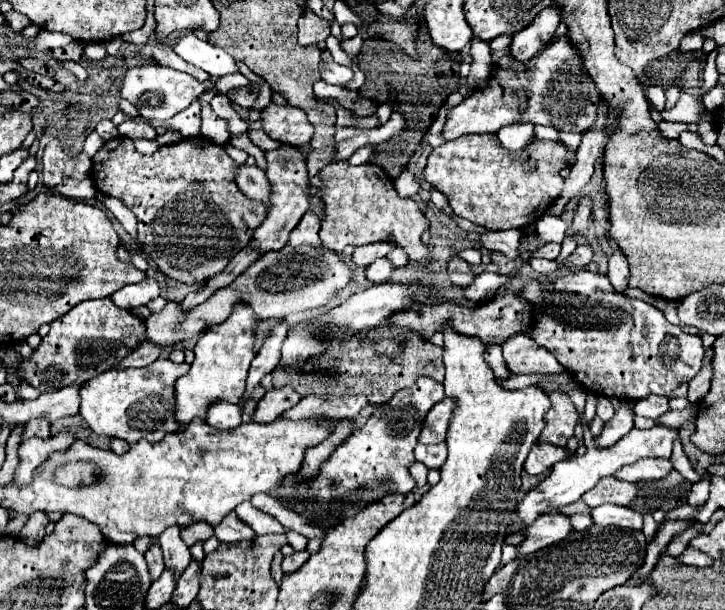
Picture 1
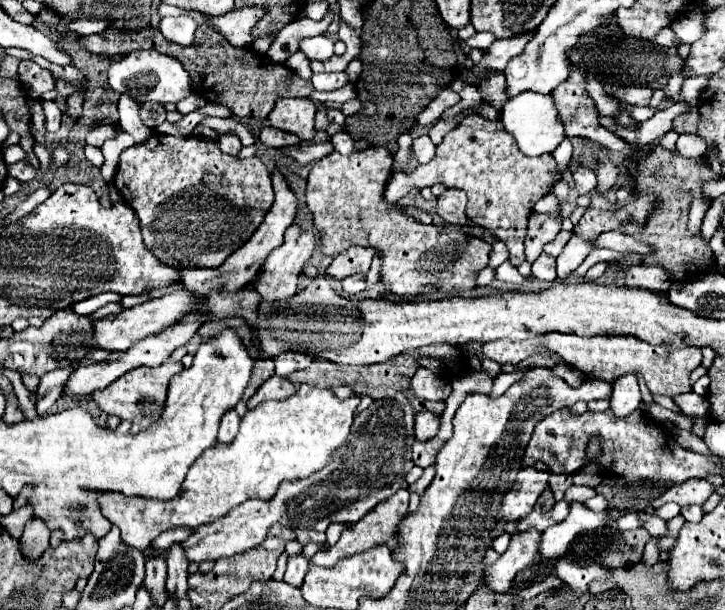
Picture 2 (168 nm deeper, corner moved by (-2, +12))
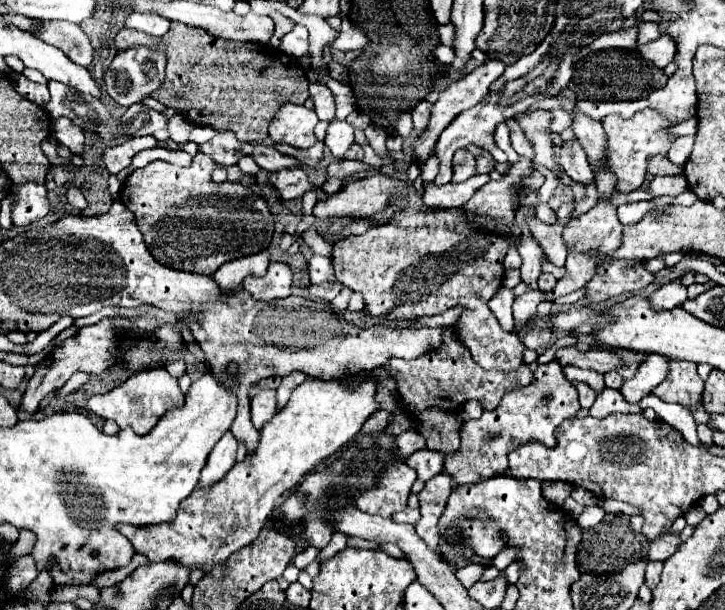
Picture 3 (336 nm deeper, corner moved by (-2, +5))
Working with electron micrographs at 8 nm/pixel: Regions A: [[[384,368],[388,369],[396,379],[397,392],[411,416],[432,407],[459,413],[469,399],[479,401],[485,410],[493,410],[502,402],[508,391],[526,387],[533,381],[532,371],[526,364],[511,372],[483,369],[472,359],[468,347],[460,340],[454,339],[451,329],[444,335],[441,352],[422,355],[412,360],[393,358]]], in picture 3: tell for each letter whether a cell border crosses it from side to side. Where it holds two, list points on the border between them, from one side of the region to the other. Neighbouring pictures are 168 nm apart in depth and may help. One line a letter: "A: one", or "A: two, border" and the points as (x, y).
A: one

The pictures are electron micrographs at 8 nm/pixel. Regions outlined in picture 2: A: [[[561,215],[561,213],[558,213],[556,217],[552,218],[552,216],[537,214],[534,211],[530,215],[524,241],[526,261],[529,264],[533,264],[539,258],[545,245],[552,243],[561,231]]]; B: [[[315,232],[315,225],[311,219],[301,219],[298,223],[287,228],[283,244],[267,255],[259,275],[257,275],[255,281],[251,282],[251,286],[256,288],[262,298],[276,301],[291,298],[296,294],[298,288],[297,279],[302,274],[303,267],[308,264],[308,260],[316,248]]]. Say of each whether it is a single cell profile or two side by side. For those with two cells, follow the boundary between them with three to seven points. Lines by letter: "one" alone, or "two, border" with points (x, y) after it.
A: one
B: one

